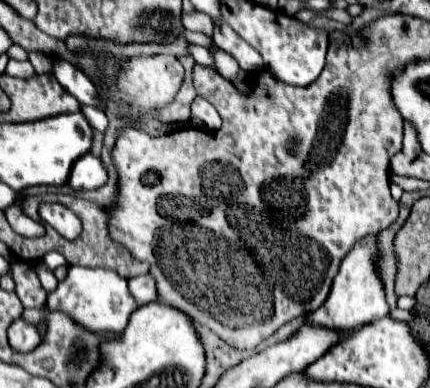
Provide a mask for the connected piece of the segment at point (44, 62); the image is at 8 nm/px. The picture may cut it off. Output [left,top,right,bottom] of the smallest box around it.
[28,52,52,75]

